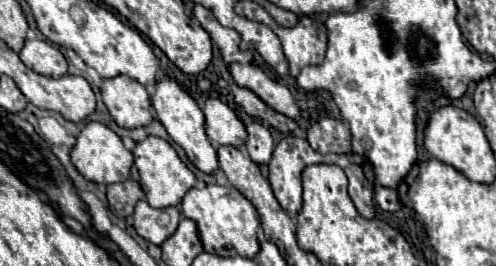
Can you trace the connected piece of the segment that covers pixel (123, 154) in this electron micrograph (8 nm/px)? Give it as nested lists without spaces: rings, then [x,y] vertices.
[[[88,122],[80,134],[76,136],[76,144],[70,152],[72,164],[76,166],[76,170],[90,182],[96,184],[114,184],[114,182],[124,182],[130,178],[130,170],[134,164],[134,156],[130,150],[124,148],[122,140],[116,136],[116,132],[112,132],[108,126],[100,124],[100,122]]]

